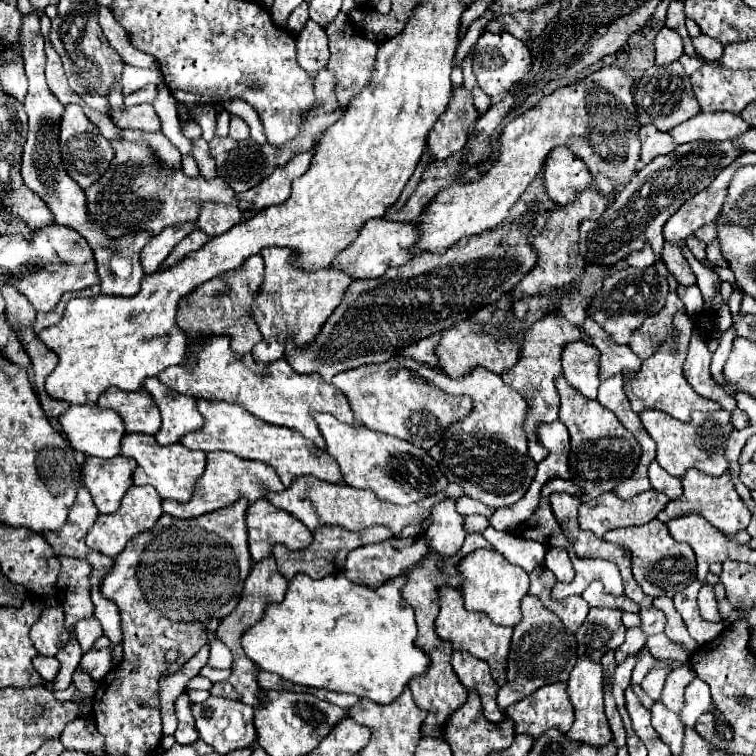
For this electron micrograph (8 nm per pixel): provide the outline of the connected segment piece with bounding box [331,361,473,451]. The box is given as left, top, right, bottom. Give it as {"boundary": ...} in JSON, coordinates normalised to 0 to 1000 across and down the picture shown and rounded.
{"boundary":[[[491,480],[483,485],[472,485],[467,491],[454,491],[451,496],[440,499],[440,509],[446,515],[451,515],[462,533],[464,541],[470,546],[470,554],[478,557],[485,567],[499,570],[499,573],[509,573],[509,575],[520,575],[528,581],[536,581],[541,586],[546,586],[549,591],[557,591],[562,597],[567,597],[570,591],[575,591],[578,583],[583,583],[583,578],[589,575],[589,570],[604,560],[612,557],[623,544],[626,544],[626,530],[615,522],[594,522],[586,515],[581,515],[573,507],[557,507],[557,504],[544,504],[541,493],[536,488],[512,488],[512,480]]]}

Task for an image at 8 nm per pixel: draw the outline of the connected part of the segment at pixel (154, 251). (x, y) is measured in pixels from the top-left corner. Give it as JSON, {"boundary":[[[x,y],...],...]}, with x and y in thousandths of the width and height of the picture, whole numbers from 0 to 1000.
{"boundary":[[[239,295],[239,298],[226,298],[218,300],[208,313],[202,313],[187,332],[187,353],[192,361],[205,361],[213,348],[221,343],[226,329],[247,313],[261,298],[258,295]]]}

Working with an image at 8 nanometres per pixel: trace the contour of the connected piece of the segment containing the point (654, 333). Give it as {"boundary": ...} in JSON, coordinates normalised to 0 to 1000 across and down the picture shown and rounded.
{"boundary":[[[885,388],[880,406],[866,419],[858,419],[845,435],[837,438],[832,459],[835,459],[835,464],[840,464],[840,470],[845,475],[861,472],[874,459],[874,454],[880,454],[880,448],[885,448],[885,446],[896,448],[898,440],[890,433],[890,417],[898,409],[906,414],[903,398],[896,393],[896,388]]]}

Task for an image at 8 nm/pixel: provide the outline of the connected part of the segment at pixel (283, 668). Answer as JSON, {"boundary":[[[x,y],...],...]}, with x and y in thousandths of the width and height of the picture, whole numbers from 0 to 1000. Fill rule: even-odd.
{"boundary":[[[544,747],[496,779],[472,774],[451,758],[419,769],[401,758],[390,761],[382,769],[377,792],[356,800],[348,821],[319,843],[321,858],[340,882],[366,890],[377,901],[467,917],[504,933],[520,930],[541,901],[560,893],[570,880],[567,866],[549,853],[549,811],[530,787],[541,755],[557,747]]]}

